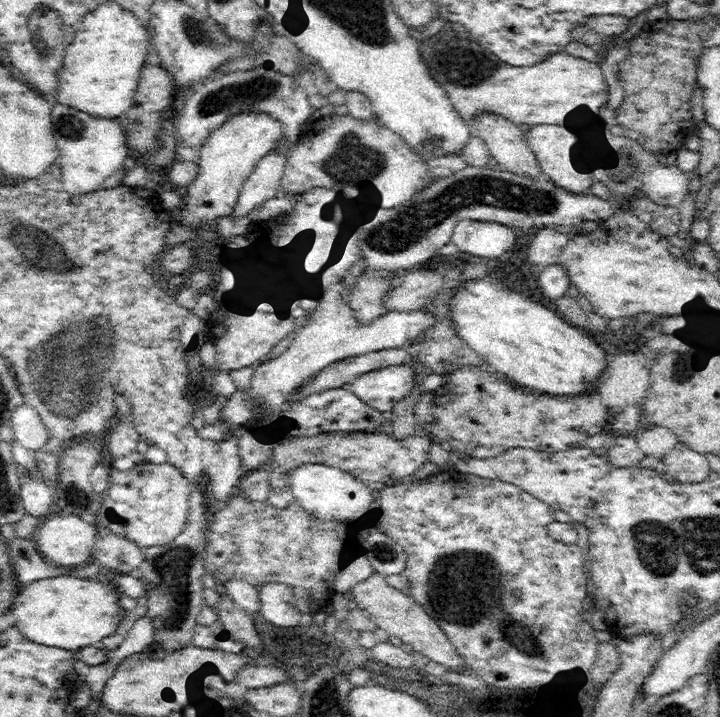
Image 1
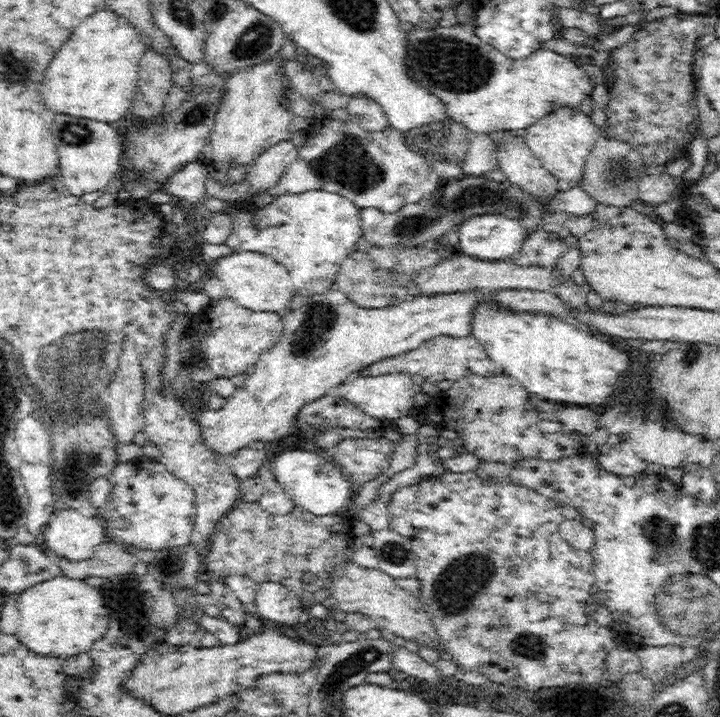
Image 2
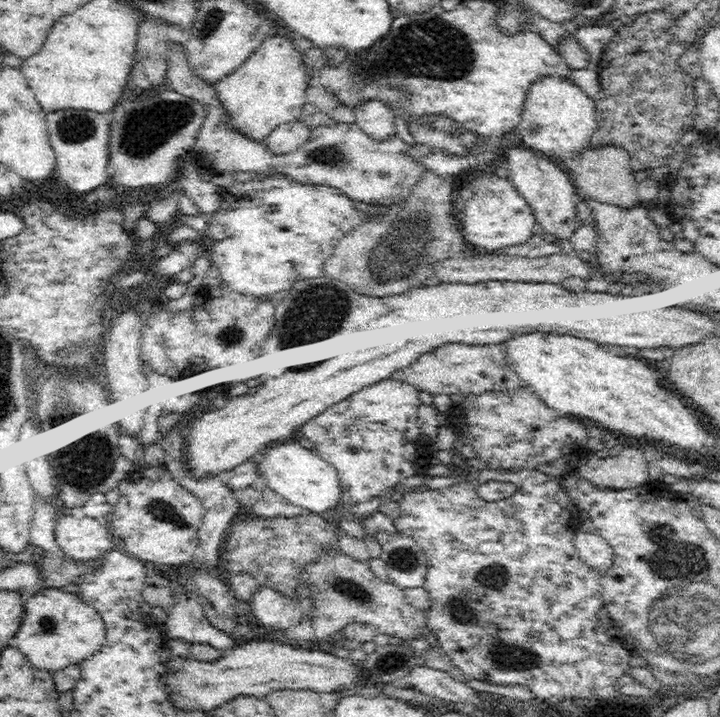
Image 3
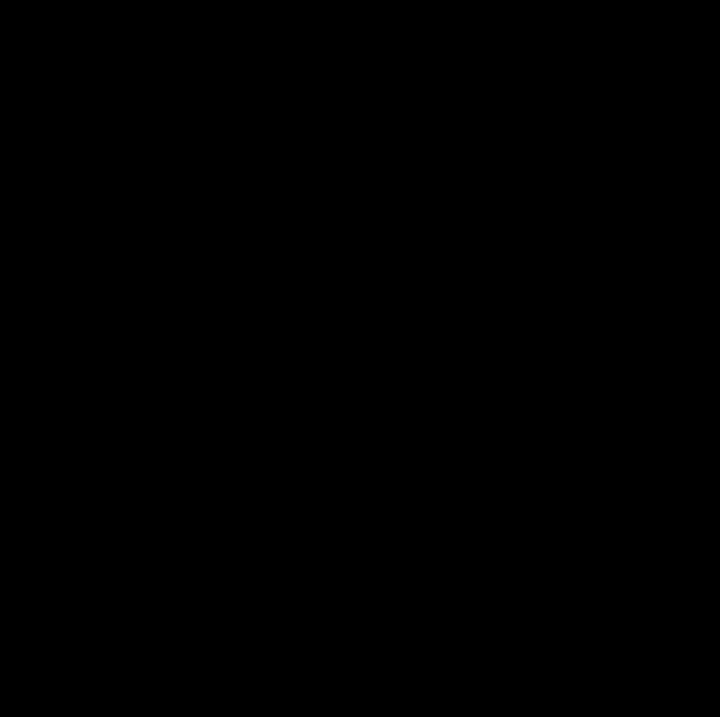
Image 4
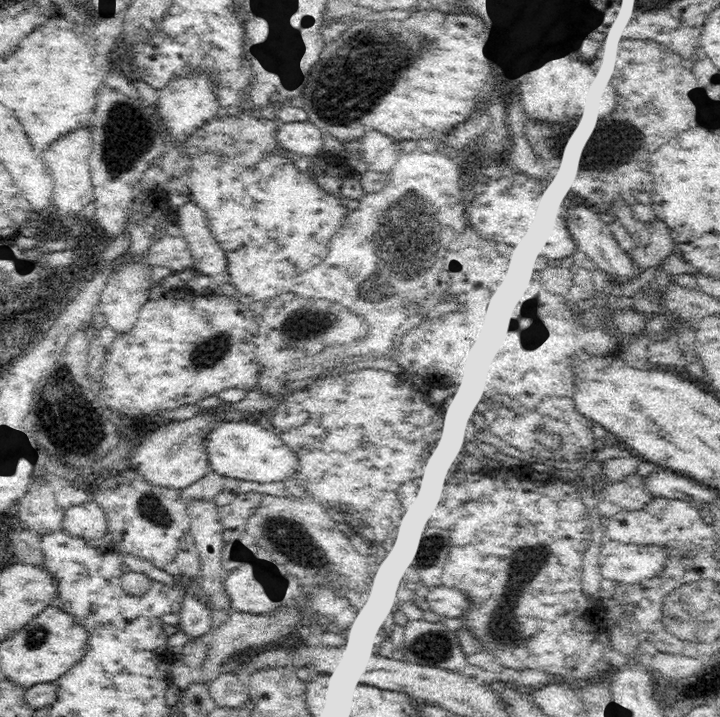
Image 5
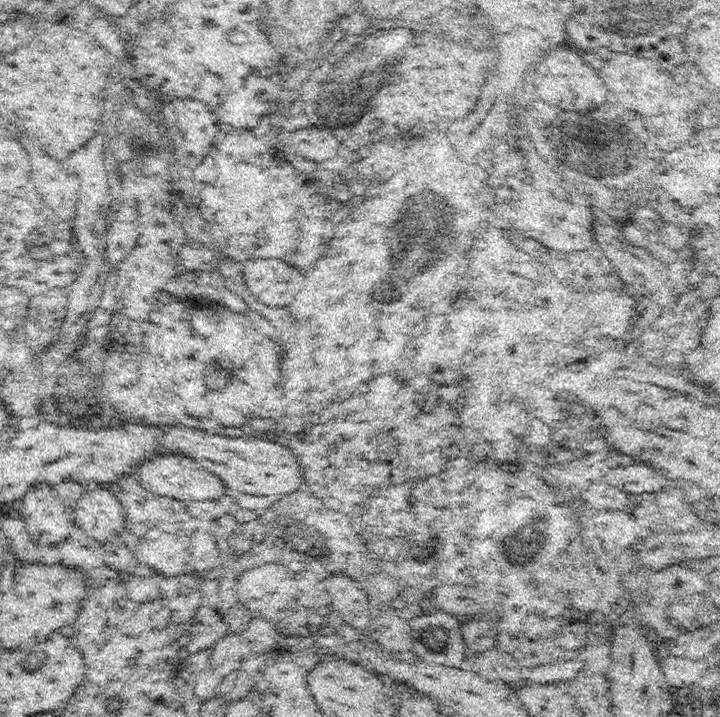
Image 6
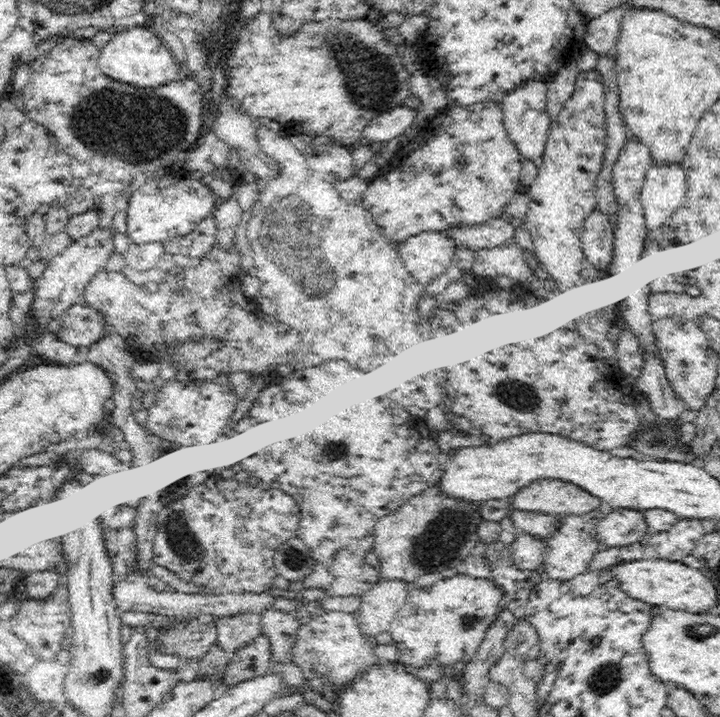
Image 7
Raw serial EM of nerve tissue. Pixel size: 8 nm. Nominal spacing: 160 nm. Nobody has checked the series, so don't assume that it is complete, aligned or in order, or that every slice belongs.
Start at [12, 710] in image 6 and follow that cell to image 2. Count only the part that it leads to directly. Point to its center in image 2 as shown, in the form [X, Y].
[63, 617]

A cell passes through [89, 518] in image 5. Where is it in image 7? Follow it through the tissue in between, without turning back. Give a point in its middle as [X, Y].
[622, 527]

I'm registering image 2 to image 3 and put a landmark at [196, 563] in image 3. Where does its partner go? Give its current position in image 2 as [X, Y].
[194, 557]

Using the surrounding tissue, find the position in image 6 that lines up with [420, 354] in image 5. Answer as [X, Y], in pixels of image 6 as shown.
[426, 352]

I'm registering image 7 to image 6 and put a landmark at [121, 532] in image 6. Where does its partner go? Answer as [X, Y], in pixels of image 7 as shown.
[604, 541]

